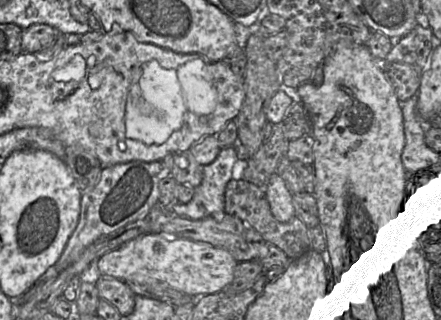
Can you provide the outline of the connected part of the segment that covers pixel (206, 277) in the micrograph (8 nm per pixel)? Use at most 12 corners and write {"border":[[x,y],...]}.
{"border":[[156,233],[98,260],[102,279],[166,284],[198,300],[226,290],[224,248]]}

